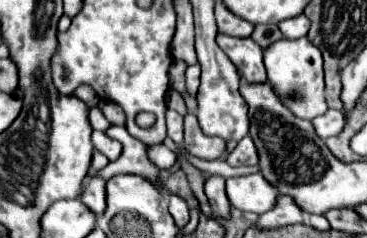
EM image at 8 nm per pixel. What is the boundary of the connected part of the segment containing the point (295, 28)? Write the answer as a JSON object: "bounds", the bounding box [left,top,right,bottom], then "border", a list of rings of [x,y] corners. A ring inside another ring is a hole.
{"bounds":[279,16,309,40],"border":[[[297,16],[297,18],[289,18],[289,20],[283,20],[281,24],[279,24],[279,30],[283,32],[283,36],[285,38],[289,38],[289,40],[297,40],[297,38],[303,38],[303,36],[307,36],[307,32],[309,32],[309,20],[307,20],[307,16]]]}

